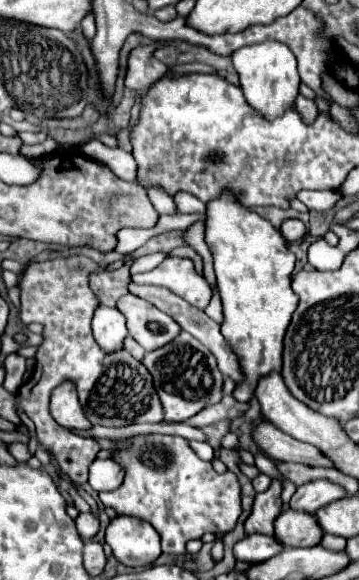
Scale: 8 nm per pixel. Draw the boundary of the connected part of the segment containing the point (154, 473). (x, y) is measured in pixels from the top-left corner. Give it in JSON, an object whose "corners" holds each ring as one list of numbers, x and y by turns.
{"corners":[[136,435,128,439,128,447,112,447,112,459,124,467,124,483,116,491,100,493,104,507,116,509,118,515,136,515,148,521,162,539,164,553,184,553,184,545,190,539,200,539,204,533,228,533,234,529,242,507,240,507,240,483,232,471,218,475,212,463,202,461,190,449,188,439,178,435]]}

